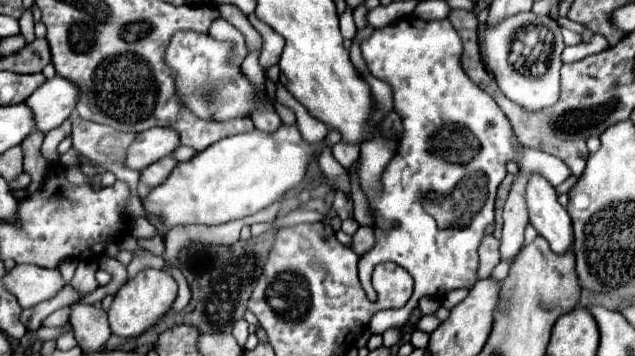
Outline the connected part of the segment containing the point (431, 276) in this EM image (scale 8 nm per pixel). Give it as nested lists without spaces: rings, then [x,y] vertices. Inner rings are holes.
[[[399,19],[383,29],[375,29],[361,43],[363,59],[373,77],[393,87],[393,109],[403,119],[403,137],[397,155],[383,171],[383,191],[369,201],[375,215],[375,247],[359,261],[359,281],[369,301],[377,299],[371,287],[371,273],[377,263],[393,261],[409,271],[415,281],[411,299],[401,309],[377,311],[369,323],[373,335],[381,335],[389,327],[403,327],[413,305],[423,295],[439,297],[451,289],[471,289],[479,269],[479,245],[487,225],[493,223],[495,193],[507,175],[505,163],[515,161],[515,133],[499,105],[461,69],[461,39],[453,25],[443,21]],[[437,189],[437,195],[455,197],[459,223],[441,229],[437,221],[425,213],[423,199]]]

